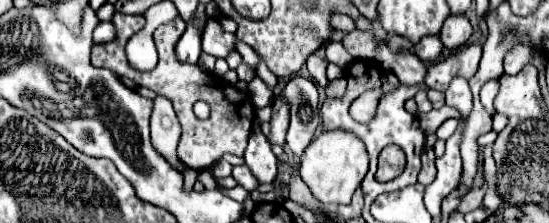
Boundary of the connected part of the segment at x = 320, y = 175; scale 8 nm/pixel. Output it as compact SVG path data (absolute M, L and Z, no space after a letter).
M347 130L321 132L311 140L305 154L301 156L301 178L323 204L349 204L355 188L361 184L369 168L369 154L365 144Z

